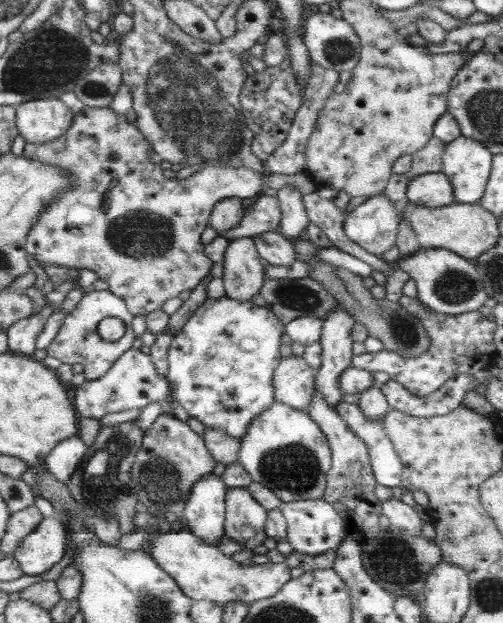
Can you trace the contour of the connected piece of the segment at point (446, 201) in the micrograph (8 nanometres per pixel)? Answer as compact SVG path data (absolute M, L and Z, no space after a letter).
M427 172L410 180L405 201L438 208L454 203L454 196L446 175L442 172Z

